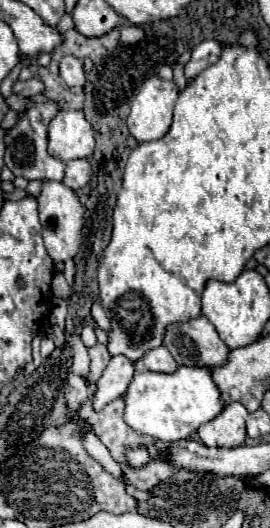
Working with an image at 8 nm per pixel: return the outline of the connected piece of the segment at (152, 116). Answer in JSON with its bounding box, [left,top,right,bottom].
[127,77,178,141]

